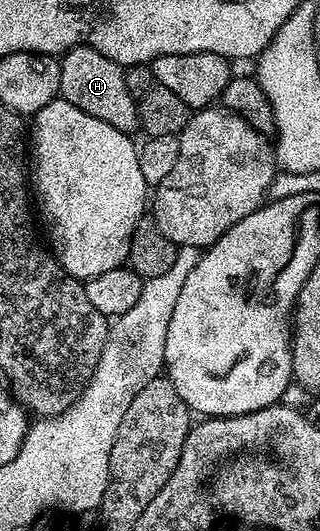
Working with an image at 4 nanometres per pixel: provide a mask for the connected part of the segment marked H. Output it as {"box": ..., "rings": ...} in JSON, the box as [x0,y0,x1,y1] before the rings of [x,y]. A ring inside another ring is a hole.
{"box":[60,45,139,133],"rings":[[[83,45],[61,56],[60,95],[76,105],[76,109],[100,117],[100,121],[108,121],[108,125],[114,125],[116,129],[127,133],[139,130],[138,105],[132,93],[128,93],[128,85],[124,85],[123,64],[104,57],[104,53],[96,49]]]}

